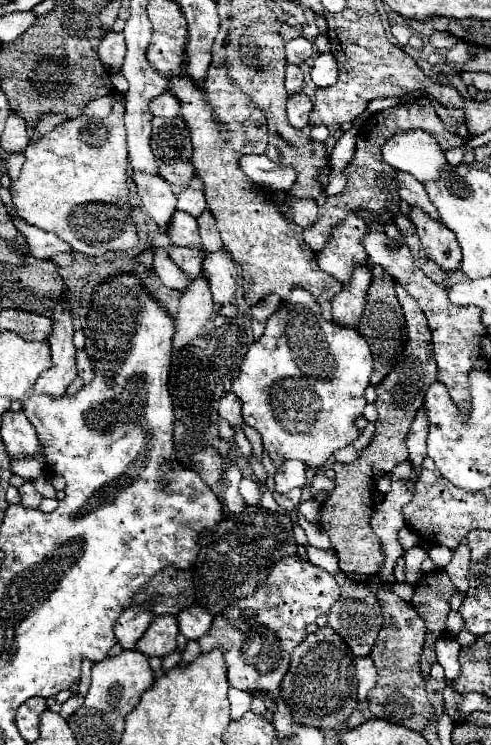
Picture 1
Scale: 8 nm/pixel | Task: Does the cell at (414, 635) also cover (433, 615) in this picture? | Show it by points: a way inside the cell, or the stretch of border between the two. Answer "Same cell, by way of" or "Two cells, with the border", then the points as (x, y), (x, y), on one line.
Two cells, with the border (410, 603), (426, 624), (427, 633), (420, 657), (420, 667), (423, 678), (428, 683)

